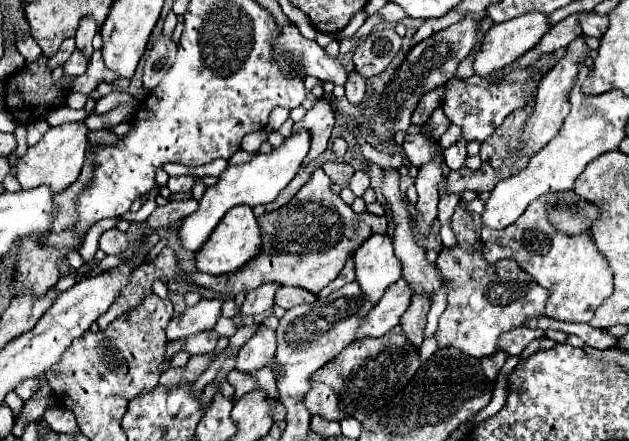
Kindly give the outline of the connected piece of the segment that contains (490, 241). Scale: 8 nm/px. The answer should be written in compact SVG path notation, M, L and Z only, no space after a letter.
M563 192L545 194L533 200L527 212L521 214L513 224L509 224L509 228L503 230L483 228L481 240L485 242L487 248L485 258L487 262L513 258L527 274L535 278L537 284L549 288L551 296L545 306L545 314L549 318L563 322L591 322L595 310L603 304L605 298L613 294L613 270L593 244L589 232L567 236L549 222L549 208L557 206L561 198Z

